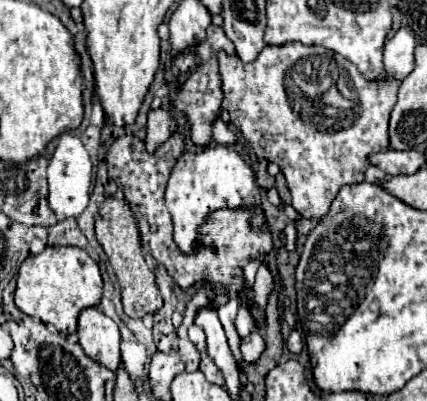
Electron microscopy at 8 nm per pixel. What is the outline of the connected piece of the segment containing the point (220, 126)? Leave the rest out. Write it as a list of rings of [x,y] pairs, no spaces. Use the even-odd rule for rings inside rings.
[[[216,118],[212,122],[212,136],[220,144],[232,144],[232,142],[236,142],[236,136],[228,130],[228,126],[222,122],[222,118]]]

